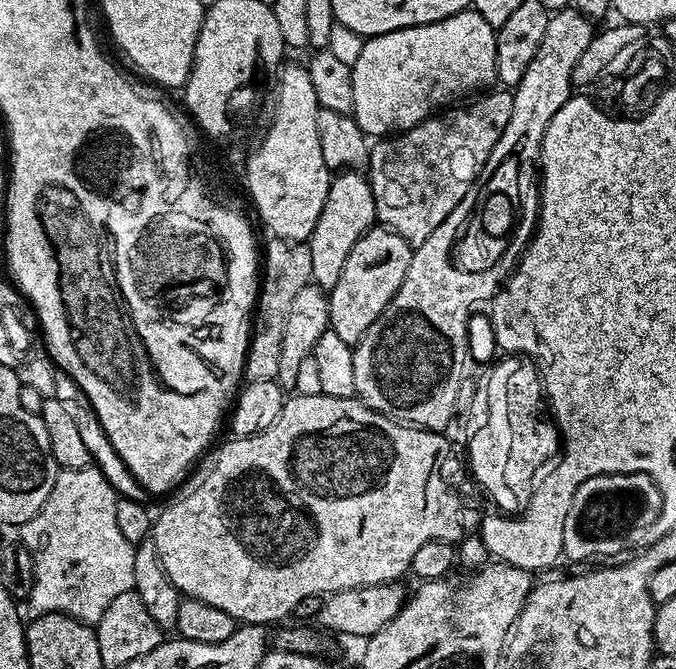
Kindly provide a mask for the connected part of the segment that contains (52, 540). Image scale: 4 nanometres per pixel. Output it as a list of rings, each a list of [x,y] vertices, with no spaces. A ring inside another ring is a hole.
[[[95,466],[57,471],[54,490],[50,490],[50,498],[46,498],[42,510],[18,528],[19,539],[31,550],[34,558],[36,585],[26,601],[27,607],[33,608],[33,613],[61,612],[94,626],[118,594],[133,591],[136,549],[122,538],[122,530],[118,530],[118,518],[114,515],[117,499],[116,491]]]

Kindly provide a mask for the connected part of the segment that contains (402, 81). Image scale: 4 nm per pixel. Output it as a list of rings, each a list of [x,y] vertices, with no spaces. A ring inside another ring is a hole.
[[[465,10],[454,14],[445,20],[439,20],[433,24],[419,24],[413,28],[399,28],[396,32],[387,32],[381,36],[373,36],[365,39],[358,60],[351,67],[353,78],[353,106],[350,115],[358,122],[358,126],[364,131],[364,135],[369,138],[387,138],[393,134],[399,134],[410,130],[414,126],[421,124],[423,120],[428,119],[437,110],[475,93],[477,90],[487,89],[489,86],[497,83],[496,79],[496,29],[486,22],[475,10]]]

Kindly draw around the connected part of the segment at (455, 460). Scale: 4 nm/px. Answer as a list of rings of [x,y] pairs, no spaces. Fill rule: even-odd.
[[[296,394],[296,395],[293,395],[293,397],[294,397],[294,398],[293,398],[293,400],[292,400],[292,397],[291,397],[291,398],[288,398],[288,399],[285,399],[285,401],[284,401],[284,405],[283,405],[283,406],[282,406],[282,410],[281,410],[281,411],[280,411],[280,413],[279,413],[279,414],[278,414],[278,418],[277,418],[277,419],[276,419],[276,421],[275,421],[275,422],[273,422],[273,423],[272,423],[272,425],[271,425],[271,426],[270,426],[270,427],[269,427],[269,428],[267,428],[267,429],[266,429],[266,430],[262,430],[262,431],[261,431],[261,432],[260,432],[260,433],[259,433],[259,434],[257,434],[257,436],[237,436],[237,437],[235,437],[235,438],[228,438],[228,441],[226,441],[226,442],[225,442],[225,444],[224,444],[224,445],[222,445],[222,446],[221,446],[221,448],[220,448],[220,449],[218,449],[218,450],[217,450],[217,452],[216,452],[216,461],[214,461],[214,462],[213,462],[213,464],[212,464],[212,469],[210,469],[210,470],[209,470],[209,472],[208,472],[208,473],[206,473],[206,474],[205,474],[205,476],[204,476],[204,481],[202,481],[202,482],[201,482],[201,484],[200,484],[200,485],[198,485],[198,486],[197,486],[197,488],[196,488],[196,489],[194,489],[194,490],[193,490],[193,492],[192,492],[192,493],[190,493],[190,494],[189,494],[189,496],[184,496],[184,497],[182,497],[182,498],[181,498],[181,500],[180,500],[180,501],[178,501],[178,502],[177,502],[177,504],[172,504],[172,505],[170,505],[170,506],[169,506],[169,508],[168,508],[168,509],[166,509],[166,510],[165,510],[165,512],[164,512],[164,513],[162,513],[162,514],[161,514],[161,516],[159,516],[159,515],[157,515],[157,516],[156,516],[156,517],[155,517],[155,520],[154,520],[154,523],[153,523],[153,525],[152,525],[152,531],[151,531],[151,533],[150,533],[150,539],[151,539],[151,540],[152,540],[152,541],[153,541],[153,542],[154,542],[154,546],[155,546],[155,547],[156,547],[156,549],[157,549],[157,550],[158,550],[158,558],[159,558],[159,559],[160,559],[160,561],[161,561],[161,562],[162,562],[162,570],[166,570],[166,574],[167,574],[167,575],[168,575],[168,577],[169,577],[169,578],[170,578],[170,582],[174,582],[174,586],[175,586],[175,587],[176,587],[176,589],[177,589],[177,590],[179,590],[179,591],[180,591],[180,592],[181,592],[181,593],[182,593],[182,594],[183,594],[183,595],[184,595],[184,596],[185,596],[185,597],[187,597],[187,599],[189,599],[189,600],[201,600],[201,601],[202,601],[202,602],[206,602],[206,603],[207,603],[207,604],[209,604],[209,605],[210,605],[210,606],[214,606],[214,607],[215,607],[215,608],[217,608],[217,609],[218,609],[218,610],[222,610],[222,611],[223,611],[223,612],[225,612],[225,613],[226,613],[226,614],[230,614],[230,615],[231,615],[231,616],[232,616],[232,617],[234,617],[234,619],[235,619],[235,620],[236,620],[236,621],[237,621],[237,622],[243,622],[243,623],[246,623],[246,624],[263,624],[263,625],[265,625],[265,626],[272,626],[272,625],[275,625],[275,624],[276,624],[276,623],[277,623],[277,622],[280,622],[280,621],[276,621],[276,622],[275,622],[275,620],[280,620],[280,619],[282,619],[282,618],[283,618],[283,616],[289,616],[289,617],[291,617],[291,616],[292,616],[292,615],[293,615],[293,613],[295,613],[295,611],[296,611],[296,609],[297,609],[297,608],[299,608],[299,607],[301,607],[301,605],[303,605],[303,604],[304,604],[304,603],[305,603],[305,602],[308,602],[308,601],[304,601],[304,600],[308,600],[308,599],[310,599],[310,598],[311,598],[311,596],[320,596],[320,595],[321,595],[321,596],[320,596],[320,597],[323,597],[323,596],[324,596],[324,595],[325,595],[325,594],[331,594],[331,593],[334,593],[334,592],[341,592],[341,591],[342,591],[342,590],[350,590],[350,589],[351,589],[351,588],[361,588],[361,587],[362,587],[362,586],[374,586],[374,585],[375,585],[375,584],[390,584],[390,583],[393,583],[393,582],[396,582],[396,581],[399,581],[399,580],[400,580],[400,579],[401,579],[401,577],[400,577],[400,575],[402,575],[402,574],[403,574],[403,572],[405,572],[405,573],[407,573],[407,572],[408,572],[408,571],[409,571],[409,569],[411,569],[411,566],[412,566],[412,563],[413,563],[413,562],[414,562],[414,554],[415,554],[415,553],[416,553],[416,551],[418,551],[418,549],[420,549],[420,547],[421,547],[421,546],[426,546],[426,542],[434,542],[434,541],[435,541],[435,540],[441,540],[441,541],[442,541],[442,542],[446,542],[446,543],[447,543],[447,544],[451,544],[451,545],[455,545],[455,544],[456,544],[456,543],[457,543],[457,542],[459,542],[459,541],[461,541],[461,540],[463,540],[463,539],[464,539],[464,537],[466,537],[466,536],[471,536],[471,535],[473,535],[473,533],[475,533],[475,532],[476,532],[476,531],[477,531],[477,529],[479,529],[479,527],[480,527],[480,522],[481,522],[481,519],[482,519],[482,511],[481,511],[481,512],[480,512],[480,500],[479,500],[479,498],[478,498],[478,497],[476,497],[476,492],[477,492],[477,493],[478,493],[478,488],[477,488],[477,485],[476,485],[476,484],[475,484],[475,483],[474,483],[474,480],[473,480],[473,477],[472,477],[472,476],[471,476],[471,475],[470,475],[470,472],[469,472],[469,469],[468,469],[468,468],[467,468],[467,467],[466,467],[466,464],[465,464],[465,461],[464,461],[464,460],[463,460],[463,459],[461,459],[461,457],[460,457],[460,460],[461,460],[461,461],[460,461],[460,460],[459,460],[459,458],[458,458],[458,457],[456,457],[456,456],[452,456],[452,444],[451,444],[451,442],[450,442],[450,441],[448,441],[448,440],[447,440],[447,438],[446,438],[446,437],[447,437],[447,435],[444,435],[444,434],[441,434],[441,433],[439,433],[439,432],[429,432],[429,431],[428,431],[428,429],[427,429],[427,428],[414,428],[414,427],[412,427],[412,425],[411,425],[411,424],[402,424],[402,423],[400,423],[400,421],[399,421],[399,420],[391,420],[391,419],[390,419],[390,417],[389,417],[389,416],[383,416],[383,415],[382,415],[382,414],[378,414],[378,413],[377,413],[377,412],[375,412],[375,410],[374,410],[374,409],[372,409],[372,408],[371,408],[371,407],[370,407],[370,406],[366,406],[366,405],[365,405],[365,404],[363,404],[363,403],[362,403],[362,402],[361,402],[361,400],[360,400],[360,399],[358,399],[358,398],[357,398],[357,397],[356,397],[356,396],[347,396],[347,397],[346,397],[346,398],[334,398],[334,397],[333,397],[333,396],[326,396],[326,395],[323,395],[323,394],[321,394],[321,395],[318,395],[318,396],[302,396],[302,395],[299,395],[299,394]]]

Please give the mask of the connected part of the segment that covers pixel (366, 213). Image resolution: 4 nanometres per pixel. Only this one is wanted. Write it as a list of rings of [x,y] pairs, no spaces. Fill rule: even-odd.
[[[344,170],[333,175],[332,185],[326,194],[326,206],[322,206],[322,214],[318,214],[307,241],[312,267],[311,283],[325,290],[338,286],[338,277],[342,274],[342,266],[346,266],[350,250],[354,250],[354,242],[358,242],[358,238],[362,238],[362,234],[369,232],[376,223],[374,194],[367,175],[356,170]]]

